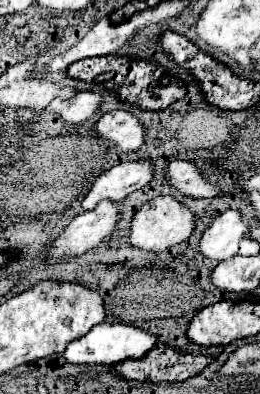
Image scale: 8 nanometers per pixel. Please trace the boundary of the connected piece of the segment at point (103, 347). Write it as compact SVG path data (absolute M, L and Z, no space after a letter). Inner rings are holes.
M102 322L96 324L80 340L70 342L70 346L64 352L64 358L70 364L118 364L128 358L144 358L154 346L156 346L156 336L144 328L122 322Z

